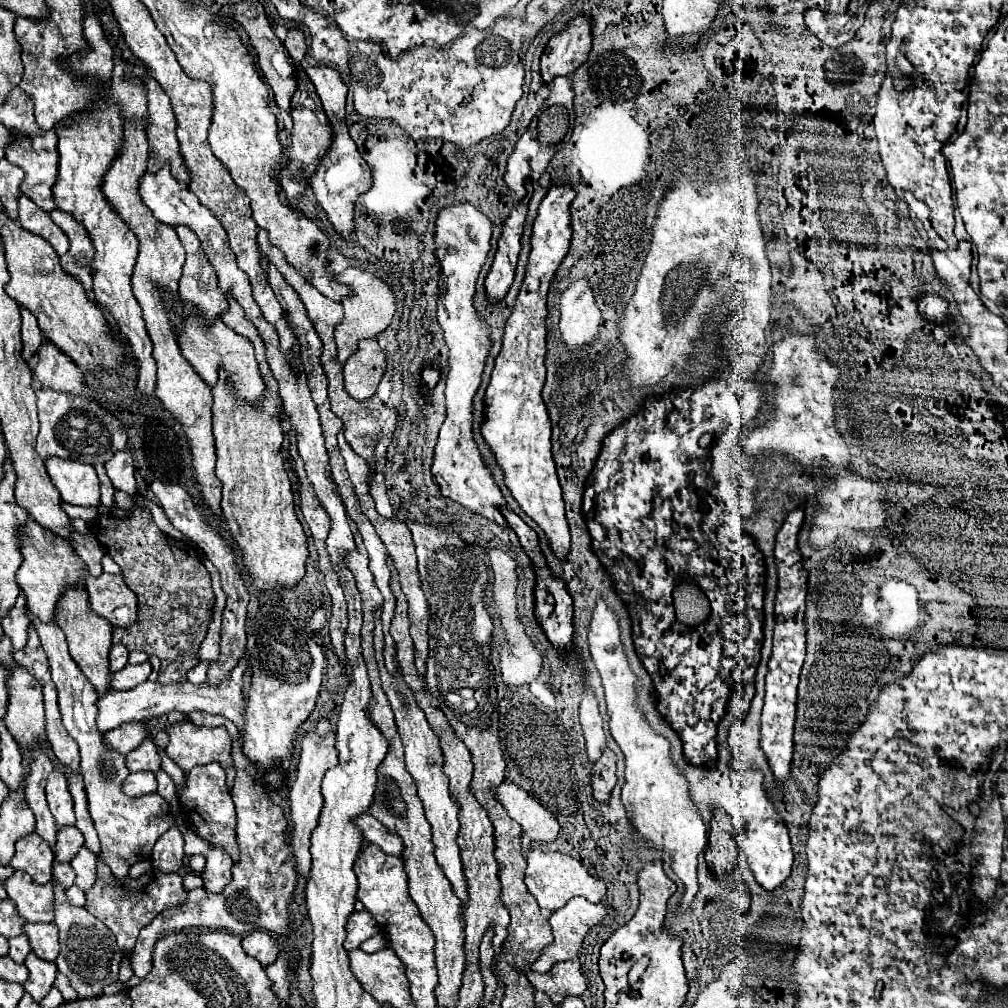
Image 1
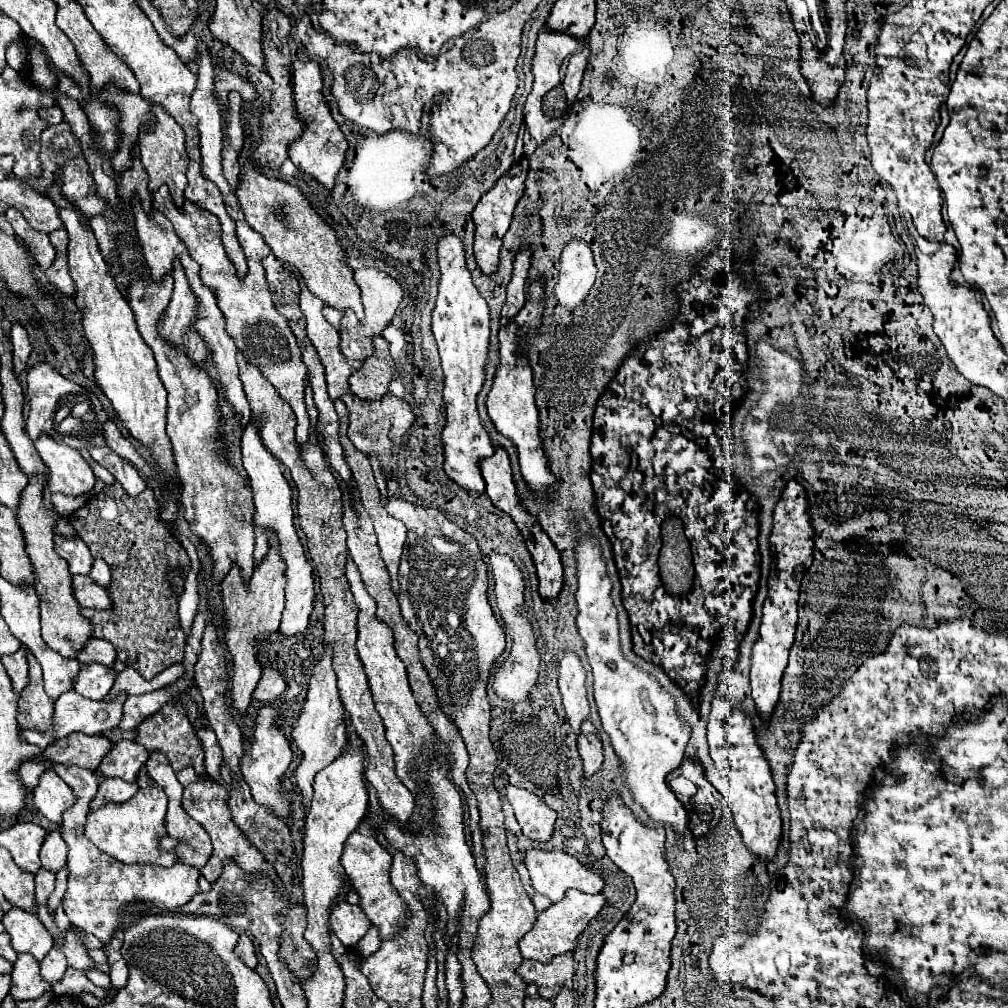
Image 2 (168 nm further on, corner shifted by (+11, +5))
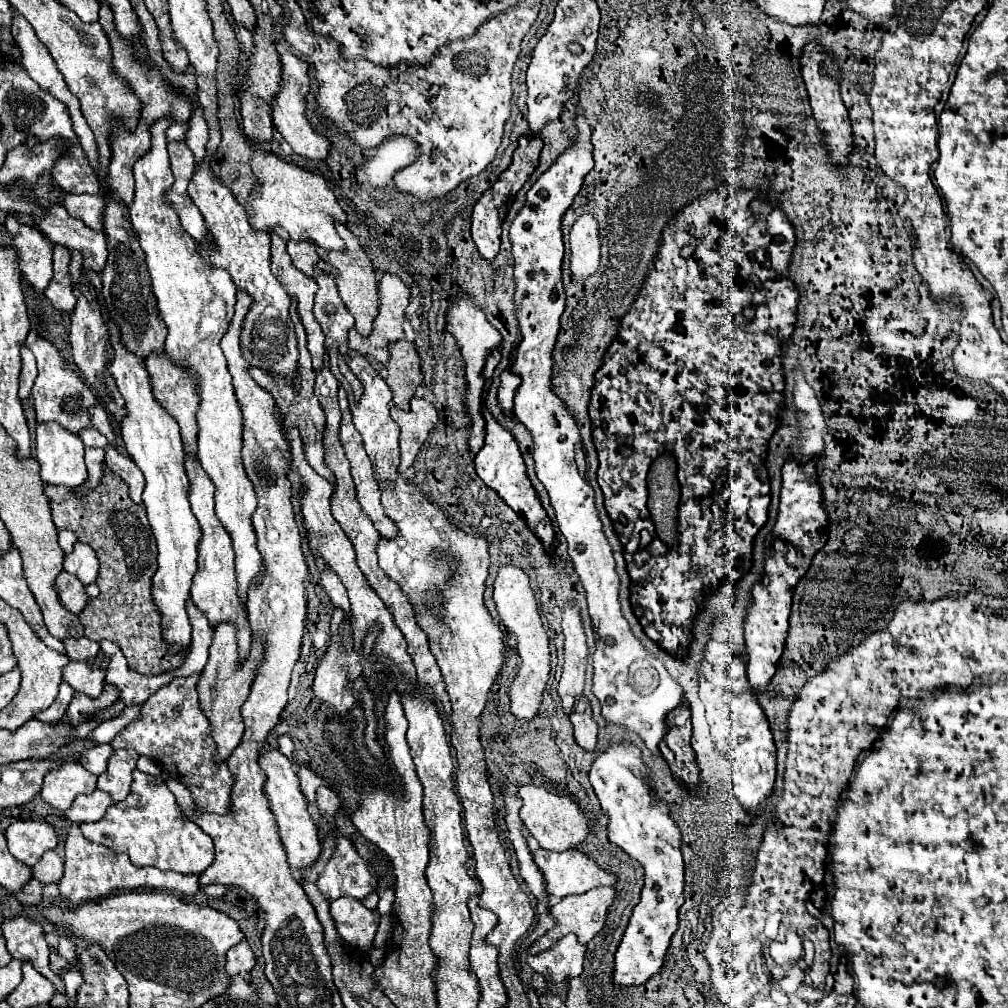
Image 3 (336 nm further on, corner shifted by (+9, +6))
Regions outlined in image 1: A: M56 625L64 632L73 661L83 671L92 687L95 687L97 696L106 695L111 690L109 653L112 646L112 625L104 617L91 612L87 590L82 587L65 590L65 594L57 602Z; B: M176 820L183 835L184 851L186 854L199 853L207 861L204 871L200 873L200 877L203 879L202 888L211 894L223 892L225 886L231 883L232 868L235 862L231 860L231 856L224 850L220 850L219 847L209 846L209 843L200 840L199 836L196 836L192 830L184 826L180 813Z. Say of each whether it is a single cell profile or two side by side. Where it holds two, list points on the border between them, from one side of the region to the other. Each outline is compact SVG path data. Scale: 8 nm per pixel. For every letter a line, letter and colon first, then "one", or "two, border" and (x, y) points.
A: one
B: one

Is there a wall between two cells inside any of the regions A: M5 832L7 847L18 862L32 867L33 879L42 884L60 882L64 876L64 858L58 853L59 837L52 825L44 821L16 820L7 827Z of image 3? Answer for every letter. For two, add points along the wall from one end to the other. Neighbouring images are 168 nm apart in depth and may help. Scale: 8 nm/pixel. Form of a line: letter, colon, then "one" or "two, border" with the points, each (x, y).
A: two, border (55, 848), (47, 849), (31, 866)

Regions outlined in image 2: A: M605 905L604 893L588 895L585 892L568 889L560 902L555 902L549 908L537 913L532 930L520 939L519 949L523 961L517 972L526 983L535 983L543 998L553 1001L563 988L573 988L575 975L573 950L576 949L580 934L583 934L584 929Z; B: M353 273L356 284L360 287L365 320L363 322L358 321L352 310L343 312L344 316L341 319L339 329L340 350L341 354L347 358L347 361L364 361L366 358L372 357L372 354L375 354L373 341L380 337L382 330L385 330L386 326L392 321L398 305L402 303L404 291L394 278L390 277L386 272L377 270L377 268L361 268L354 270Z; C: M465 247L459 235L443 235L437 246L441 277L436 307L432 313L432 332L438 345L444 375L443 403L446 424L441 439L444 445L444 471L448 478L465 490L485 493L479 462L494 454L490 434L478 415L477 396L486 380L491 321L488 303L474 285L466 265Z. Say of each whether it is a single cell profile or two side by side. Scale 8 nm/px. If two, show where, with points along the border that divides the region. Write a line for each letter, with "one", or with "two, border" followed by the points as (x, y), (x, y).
A: two, border (572, 951), (559, 953), (545, 962), (535, 959), (523, 959)
B: one
C: one

